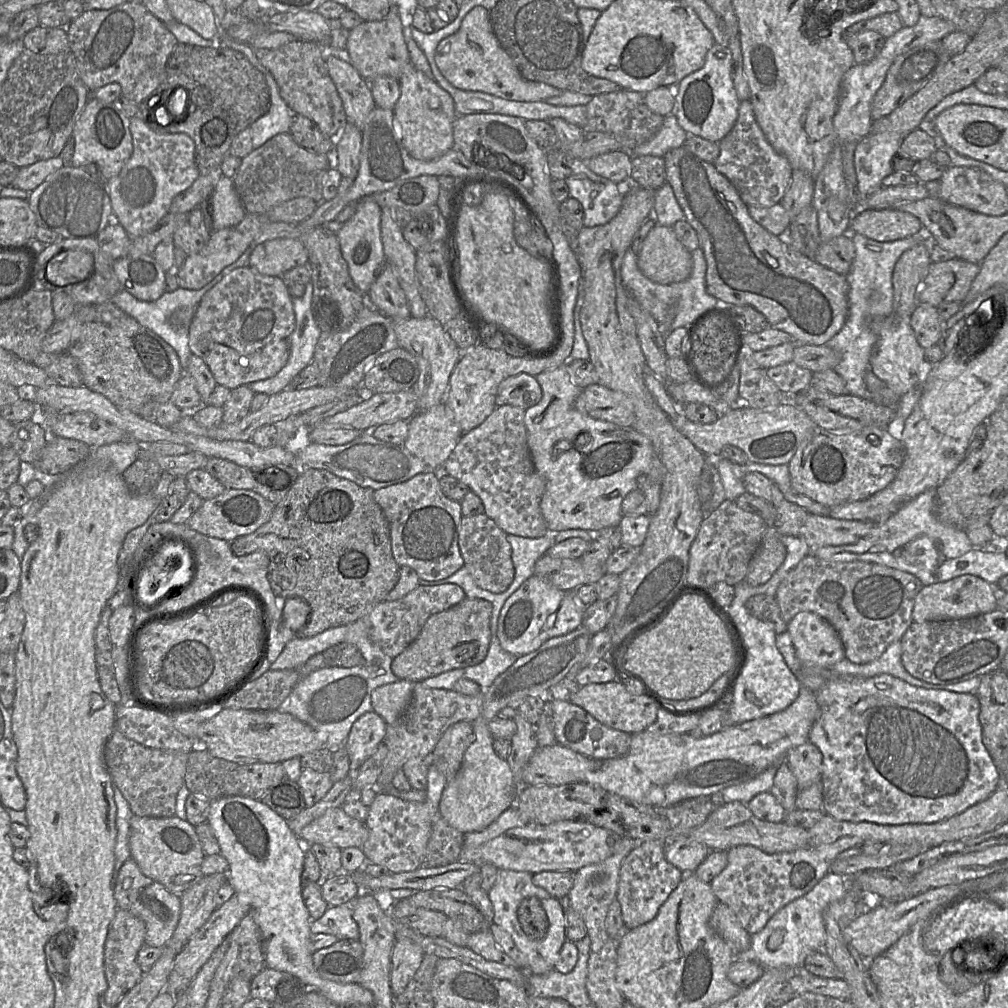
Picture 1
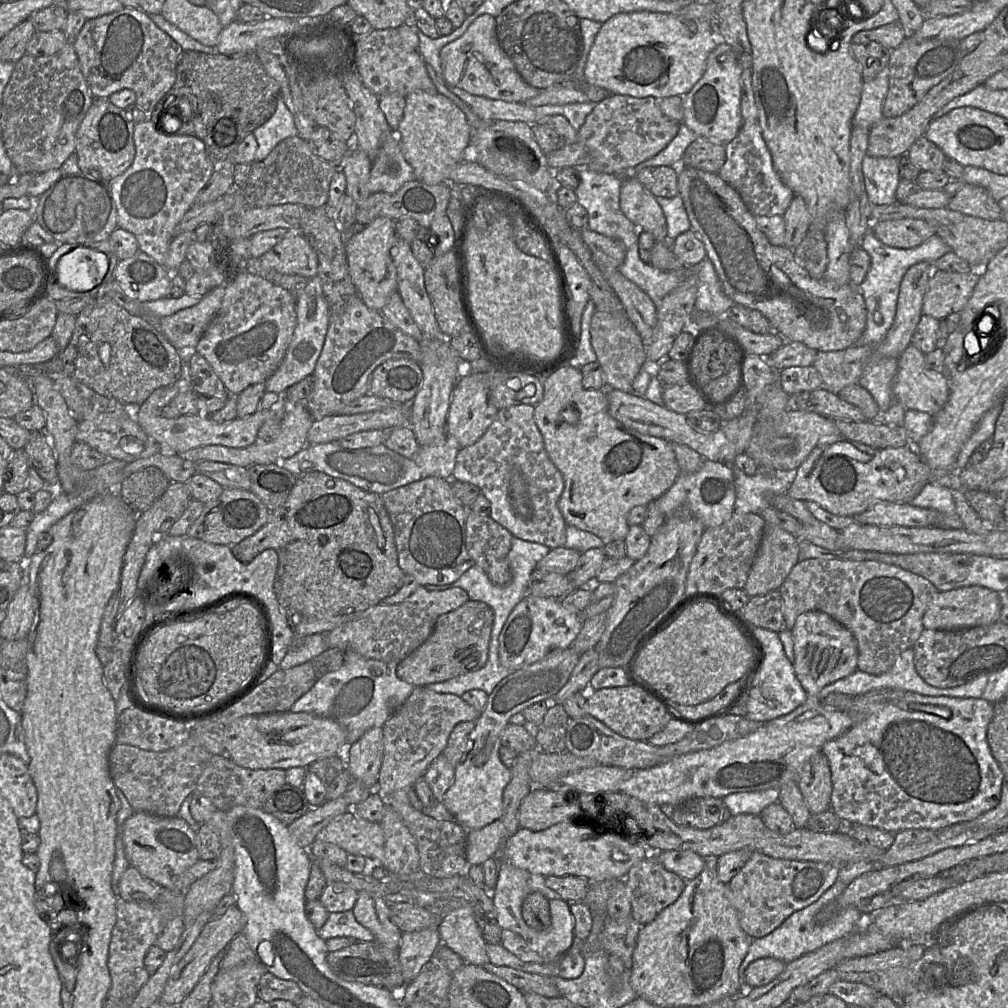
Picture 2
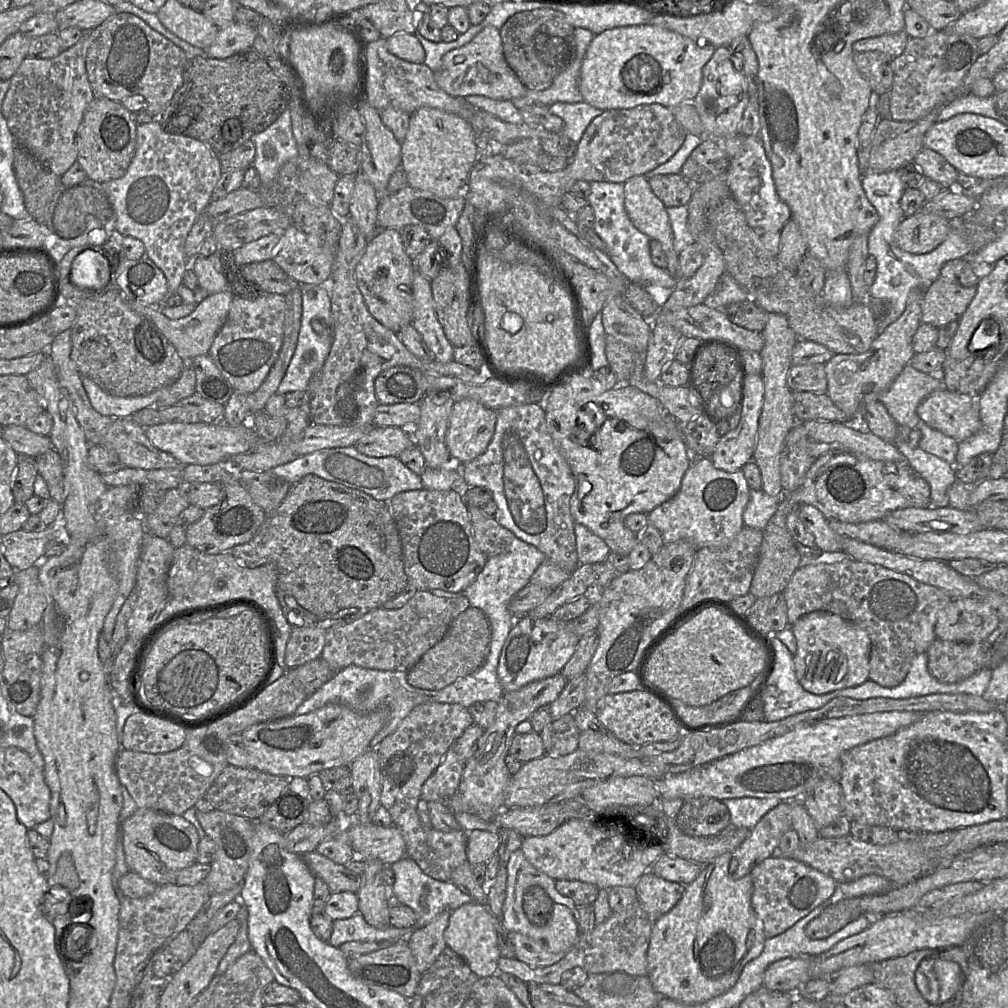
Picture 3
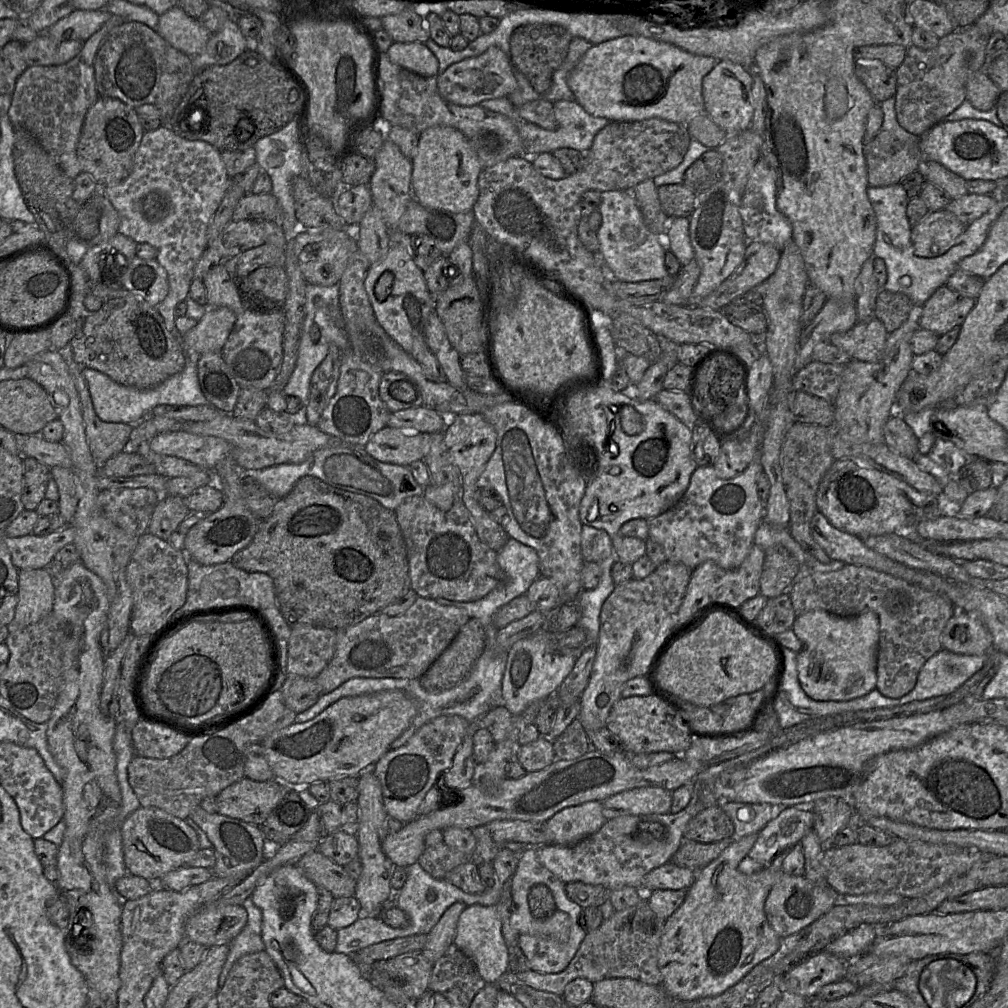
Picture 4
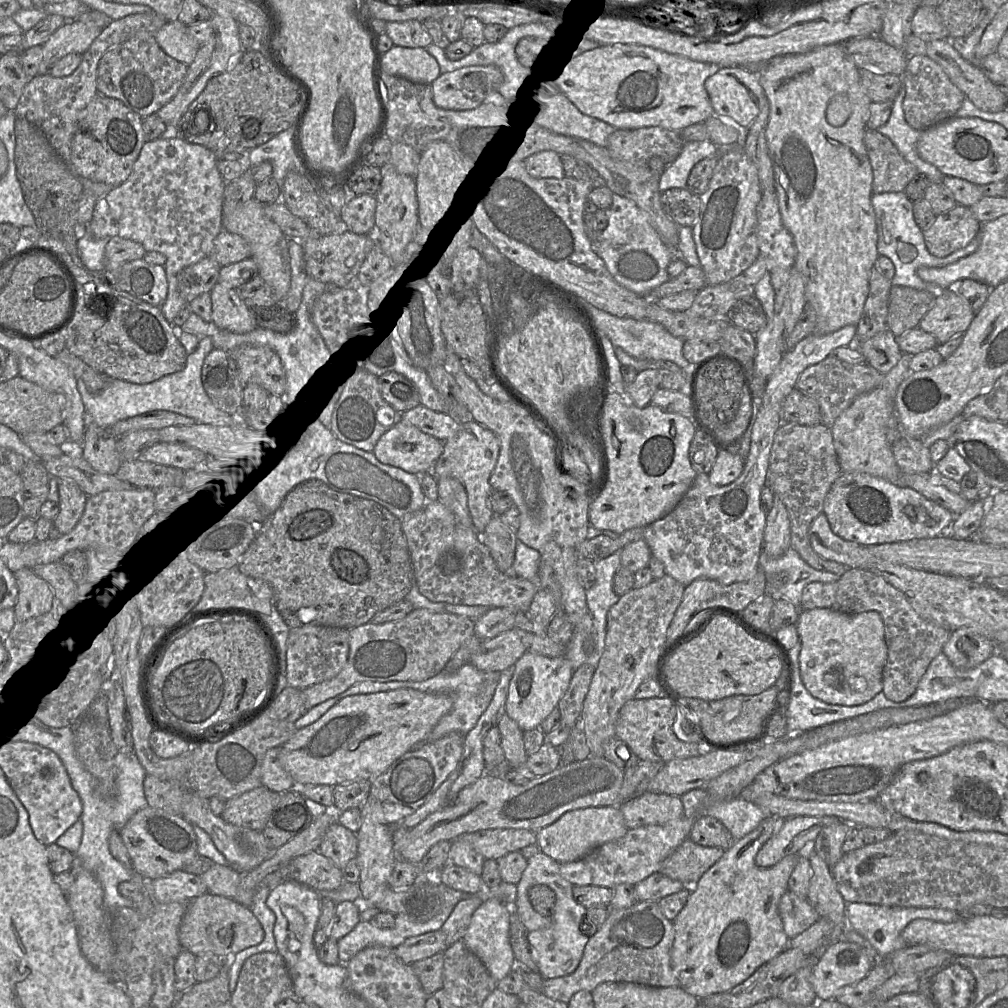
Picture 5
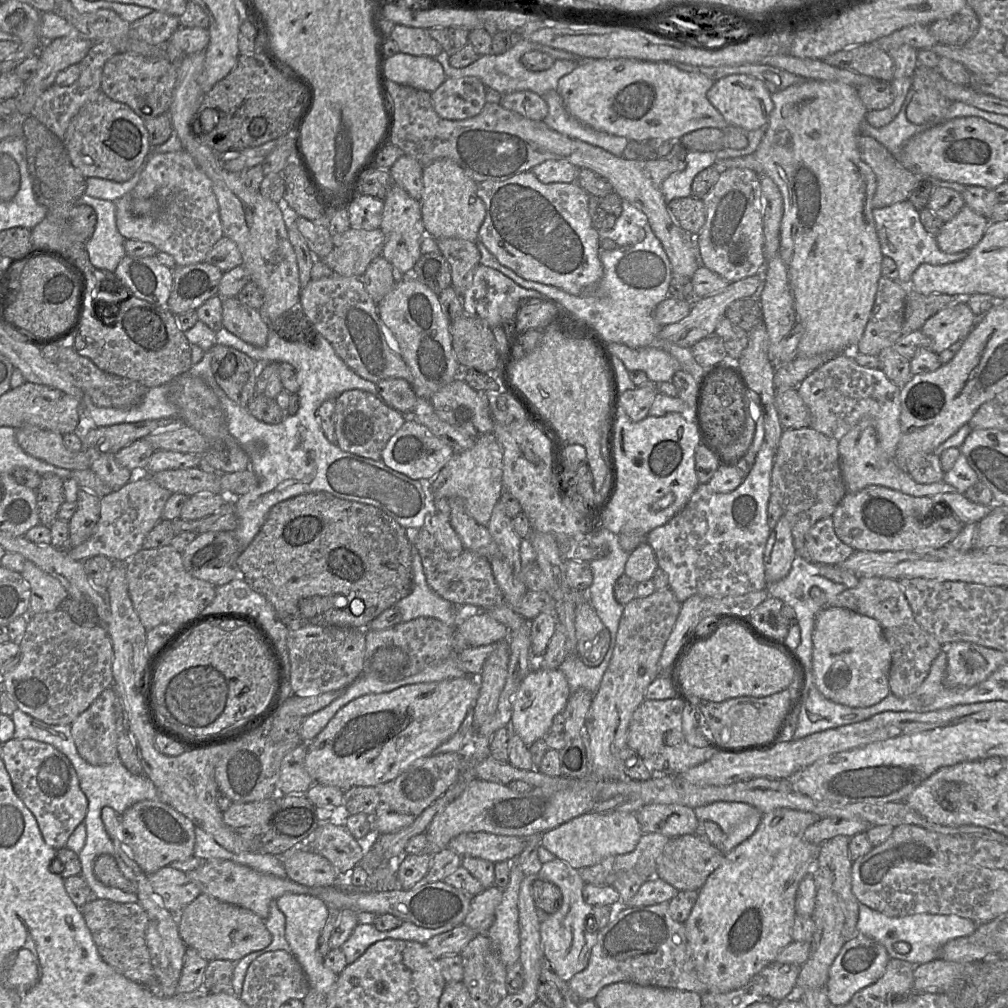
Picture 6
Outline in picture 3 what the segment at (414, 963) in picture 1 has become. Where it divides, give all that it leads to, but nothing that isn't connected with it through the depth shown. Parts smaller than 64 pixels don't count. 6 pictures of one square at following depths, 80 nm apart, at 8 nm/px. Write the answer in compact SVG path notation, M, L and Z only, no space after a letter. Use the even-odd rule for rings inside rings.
M449 910L443 911L430 923L414 930L406 938L420 973L424 973L447 946L444 932L449 924L451 912Z

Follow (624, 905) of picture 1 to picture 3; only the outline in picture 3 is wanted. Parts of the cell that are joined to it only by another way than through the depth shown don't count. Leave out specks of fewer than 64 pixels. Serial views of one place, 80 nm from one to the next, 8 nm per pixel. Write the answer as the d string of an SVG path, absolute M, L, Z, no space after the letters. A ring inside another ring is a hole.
M650 869L634 885L637 903L652 920L669 912L681 899L685 887L656 876Z

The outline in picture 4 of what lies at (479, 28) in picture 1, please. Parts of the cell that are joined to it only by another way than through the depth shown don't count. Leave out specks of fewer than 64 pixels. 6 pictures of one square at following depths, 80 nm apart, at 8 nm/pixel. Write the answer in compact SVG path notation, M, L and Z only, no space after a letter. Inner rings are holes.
M490 46L484 53L453 63L437 78L442 98L461 106L478 105L483 100L505 97L517 88L510 58L500 48Z

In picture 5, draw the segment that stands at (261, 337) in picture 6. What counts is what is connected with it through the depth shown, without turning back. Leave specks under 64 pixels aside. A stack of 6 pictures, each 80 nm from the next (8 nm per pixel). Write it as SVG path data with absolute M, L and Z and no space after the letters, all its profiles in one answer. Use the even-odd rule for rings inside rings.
M218 282L209 294L212 303L212 324L214 327L236 334L246 334L259 327L255 314L239 297L237 289L226 288Z

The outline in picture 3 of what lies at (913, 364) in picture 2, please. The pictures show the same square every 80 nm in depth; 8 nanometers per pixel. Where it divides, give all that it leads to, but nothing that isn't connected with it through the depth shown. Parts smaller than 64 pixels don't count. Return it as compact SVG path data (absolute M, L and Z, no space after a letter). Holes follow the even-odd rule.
M938 389L917 407L917 413L930 427L958 443L970 438L981 428L978 397Z

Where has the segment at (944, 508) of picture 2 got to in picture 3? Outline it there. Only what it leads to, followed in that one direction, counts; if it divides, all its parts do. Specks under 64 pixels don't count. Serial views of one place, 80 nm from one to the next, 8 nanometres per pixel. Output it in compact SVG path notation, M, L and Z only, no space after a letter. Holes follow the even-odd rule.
M897 444L897 448L907 458L912 469L927 481L930 488L929 506L933 508L950 506L947 492L955 483L955 467L919 447Z

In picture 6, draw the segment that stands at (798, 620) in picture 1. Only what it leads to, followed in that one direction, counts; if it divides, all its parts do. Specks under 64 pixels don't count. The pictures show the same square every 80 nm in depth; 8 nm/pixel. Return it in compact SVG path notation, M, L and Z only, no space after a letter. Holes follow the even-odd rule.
M846 608L822 609L815 617L812 641L812 681L826 698L850 707L868 707L891 694L891 648L877 620Z

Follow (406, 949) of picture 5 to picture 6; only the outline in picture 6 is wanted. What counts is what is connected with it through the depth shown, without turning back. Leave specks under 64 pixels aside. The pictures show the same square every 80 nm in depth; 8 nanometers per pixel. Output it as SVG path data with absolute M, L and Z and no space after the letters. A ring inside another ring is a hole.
M462 924L452 930L435 935L424 945L436 958L446 955L459 955L470 941L478 935L484 934L477 933Z

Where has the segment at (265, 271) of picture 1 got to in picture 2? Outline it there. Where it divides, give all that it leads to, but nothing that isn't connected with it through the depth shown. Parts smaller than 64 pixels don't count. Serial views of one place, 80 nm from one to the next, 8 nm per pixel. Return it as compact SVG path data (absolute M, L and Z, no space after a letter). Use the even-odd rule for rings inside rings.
M289 230L284 239L263 254L260 260L282 274L300 275L309 279L317 274L317 254L296 230Z

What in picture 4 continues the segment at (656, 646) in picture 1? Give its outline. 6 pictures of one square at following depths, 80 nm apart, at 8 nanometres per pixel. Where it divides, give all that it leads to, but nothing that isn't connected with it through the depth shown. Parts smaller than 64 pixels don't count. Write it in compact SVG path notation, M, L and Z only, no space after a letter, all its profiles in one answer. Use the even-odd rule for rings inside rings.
M716 611L694 631L677 640L660 662L656 680L678 702L710 706L724 699L762 689L775 677L775 649L727 614Z

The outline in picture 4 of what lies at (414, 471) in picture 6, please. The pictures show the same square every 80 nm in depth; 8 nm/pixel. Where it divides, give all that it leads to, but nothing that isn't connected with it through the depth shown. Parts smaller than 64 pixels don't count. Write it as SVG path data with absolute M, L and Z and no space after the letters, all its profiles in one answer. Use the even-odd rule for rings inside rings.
M386 426L371 436L363 448L378 461L409 467L411 463L425 459L429 450L429 434Z

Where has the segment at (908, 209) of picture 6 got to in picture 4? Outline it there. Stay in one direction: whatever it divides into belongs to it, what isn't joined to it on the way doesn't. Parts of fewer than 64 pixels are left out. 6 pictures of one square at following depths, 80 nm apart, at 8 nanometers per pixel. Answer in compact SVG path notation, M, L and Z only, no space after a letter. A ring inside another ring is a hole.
M901 183L882 187L867 187L867 195L872 204L876 218L877 230L873 246L873 256L885 261L887 280L882 287L893 293L907 295L914 308L922 308L923 304L942 285L957 268L958 263L966 256L977 252L987 238L991 225L995 222L1003 209L1007 199L998 198L998 202L981 217L967 224L965 231L946 253L937 257L921 257L914 253L911 242L912 223L907 217L906 209L909 197Z

